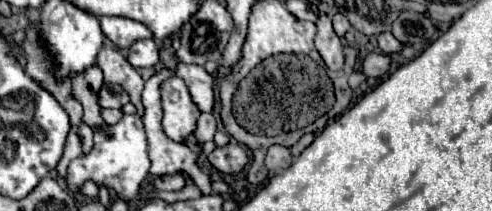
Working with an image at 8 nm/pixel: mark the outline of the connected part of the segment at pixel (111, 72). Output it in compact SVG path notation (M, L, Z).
M105 42L97 54L97 64L105 74L105 82L107 84L119 84L127 92L131 104L135 104L135 108L141 112L143 110L141 90L143 90L145 80L127 62L127 58L121 56L121 52L111 42Z

